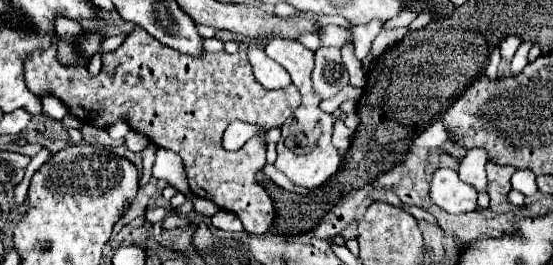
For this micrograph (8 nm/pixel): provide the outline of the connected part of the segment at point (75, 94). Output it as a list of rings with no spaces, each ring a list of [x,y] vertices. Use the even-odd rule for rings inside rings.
[[[136,28],[136,32],[132,32],[116,52],[102,52],[102,34],[98,30],[84,30],[84,34],[78,38],[76,52],[84,62],[76,66],[64,66],[58,60],[58,36],[54,36],[52,46],[34,50],[24,60],[24,78],[28,90],[36,96],[58,98],[62,104],[68,106],[74,118],[96,128],[108,128],[118,120],[126,120],[132,130],[146,134],[156,146],[168,148],[182,158],[194,196],[212,200],[218,208],[234,212],[242,220],[244,230],[250,234],[262,236],[272,228],[276,210],[270,194],[256,180],[258,170],[262,170],[266,164],[266,142],[262,134],[270,128],[280,128],[298,108],[300,92],[294,84],[282,90],[264,90],[252,76],[244,48],[234,54],[226,54],[222,50],[218,54],[204,54],[194,60],[190,56],[182,56],[182,52],[174,52],[174,48],[158,44],[158,40],[146,36],[142,28]],[[96,52],[102,52],[102,70],[98,76],[92,76],[88,74],[88,62]],[[232,120],[242,120],[260,128],[260,134],[250,138],[238,152],[226,152],[222,148],[222,134]]]

